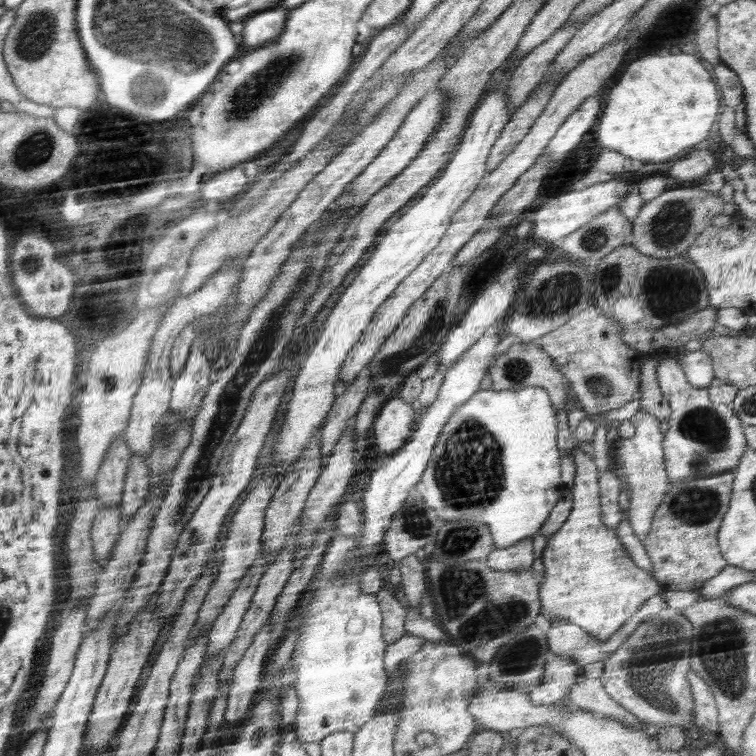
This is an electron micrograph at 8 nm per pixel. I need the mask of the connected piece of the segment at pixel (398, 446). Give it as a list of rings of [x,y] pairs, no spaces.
[[[391,394],[390,400],[379,411],[373,421],[373,445],[388,458],[405,447],[414,434],[416,414],[410,404]]]

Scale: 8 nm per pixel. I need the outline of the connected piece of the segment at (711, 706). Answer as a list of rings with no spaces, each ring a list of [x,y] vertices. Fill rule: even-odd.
[[[692,670],[688,678],[693,684],[693,695],[697,704],[697,717],[694,718],[694,724],[710,734],[717,735],[720,729],[720,712],[717,710],[716,696],[712,694],[704,680]]]

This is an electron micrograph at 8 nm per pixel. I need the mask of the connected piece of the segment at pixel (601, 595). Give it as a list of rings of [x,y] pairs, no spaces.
[[[581,450],[569,452],[576,465],[576,475],[574,478],[573,505],[568,520],[564,526],[551,538],[547,539],[541,557],[544,563],[544,578],[540,583],[541,615],[540,622],[548,624],[558,619],[566,619],[572,624],[576,624],[588,634],[600,641],[606,642],[628,618],[632,618],[640,606],[663,590],[661,583],[650,576],[648,571],[639,568],[630,554],[620,544],[616,531],[605,526],[602,522],[603,507],[599,493],[600,476],[593,458]]]

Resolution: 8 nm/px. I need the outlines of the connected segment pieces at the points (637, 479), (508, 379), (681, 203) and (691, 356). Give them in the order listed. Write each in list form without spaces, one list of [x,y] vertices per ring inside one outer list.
[[[639,410],[629,422],[633,423],[636,433],[627,439],[619,438],[610,446],[611,459],[617,458],[617,462],[622,465],[622,469],[614,466],[612,471],[616,474],[620,484],[626,480],[628,490],[622,488],[622,495],[630,496],[630,525],[635,535],[642,540],[650,530],[658,505],[669,492],[669,475],[668,468],[665,466],[665,456],[662,456],[661,422],[658,418],[647,414],[644,410]]]
[[[538,342],[513,343],[509,350],[502,353],[502,356],[498,357],[498,360],[494,362],[494,366],[489,373],[492,377],[491,390],[518,391],[523,390],[525,387],[542,388],[548,392],[554,406],[558,409],[566,407],[567,394],[561,368],[550,358],[549,354],[546,354],[546,351],[538,346]]]
[[[676,184],[655,199],[643,203],[638,216],[634,219],[631,233],[634,239],[630,244],[637,247],[642,254],[651,257],[661,259],[680,257],[689,252],[690,245],[701,237],[706,228],[710,228],[716,215],[730,217],[736,212],[739,212],[736,202],[734,200],[726,202],[719,192],[716,194],[702,188]]]
[[[698,350],[678,358],[678,362],[681,363],[682,370],[685,371],[686,380],[694,387],[707,389],[715,381],[716,370],[710,354]]]

